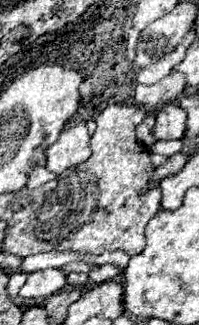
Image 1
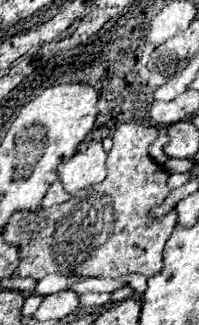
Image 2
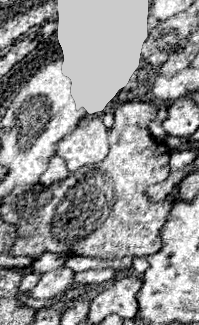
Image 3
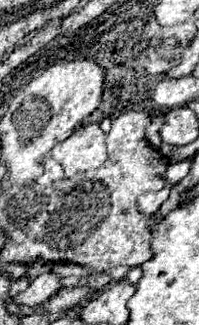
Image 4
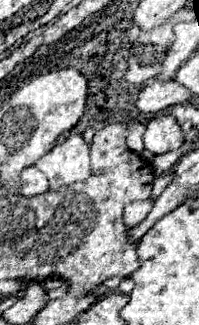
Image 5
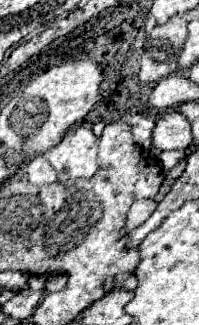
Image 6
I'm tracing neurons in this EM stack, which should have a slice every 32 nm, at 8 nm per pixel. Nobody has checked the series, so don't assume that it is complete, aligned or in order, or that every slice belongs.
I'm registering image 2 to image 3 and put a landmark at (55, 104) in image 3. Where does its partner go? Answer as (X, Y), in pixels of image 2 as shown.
(53, 127)

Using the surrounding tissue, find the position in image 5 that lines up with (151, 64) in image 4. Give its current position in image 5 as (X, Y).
(132, 73)

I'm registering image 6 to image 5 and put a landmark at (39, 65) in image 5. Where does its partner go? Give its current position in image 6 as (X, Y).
(52, 57)

